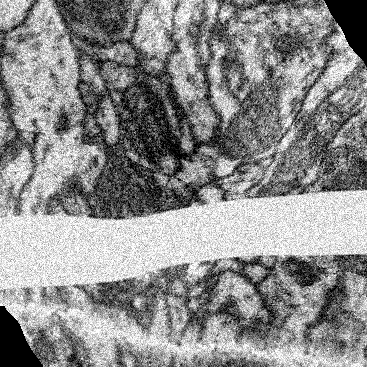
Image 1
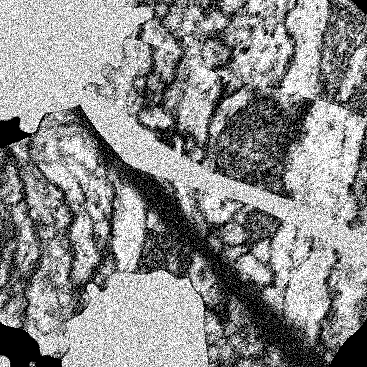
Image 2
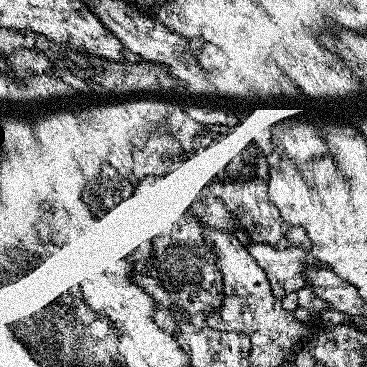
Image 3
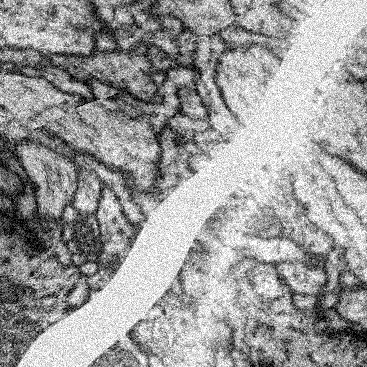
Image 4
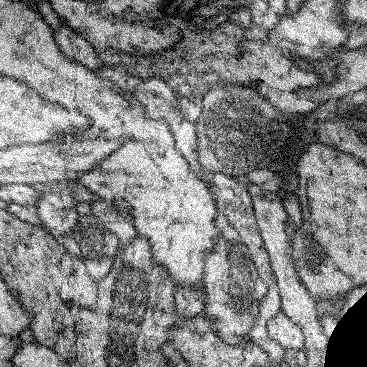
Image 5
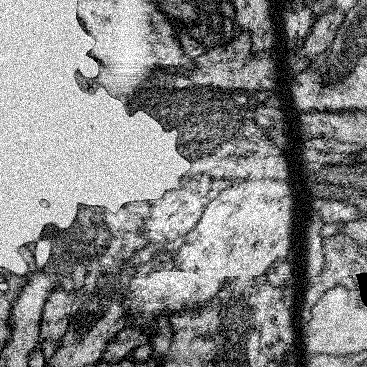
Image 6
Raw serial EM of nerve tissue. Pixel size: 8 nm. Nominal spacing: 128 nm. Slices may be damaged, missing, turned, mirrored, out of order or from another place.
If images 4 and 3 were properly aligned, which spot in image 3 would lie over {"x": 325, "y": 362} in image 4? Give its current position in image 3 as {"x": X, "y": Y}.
{"x": 316, "y": 355}

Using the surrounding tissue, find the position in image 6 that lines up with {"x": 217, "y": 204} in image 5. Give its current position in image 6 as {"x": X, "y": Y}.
{"x": 200, "y": 203}

